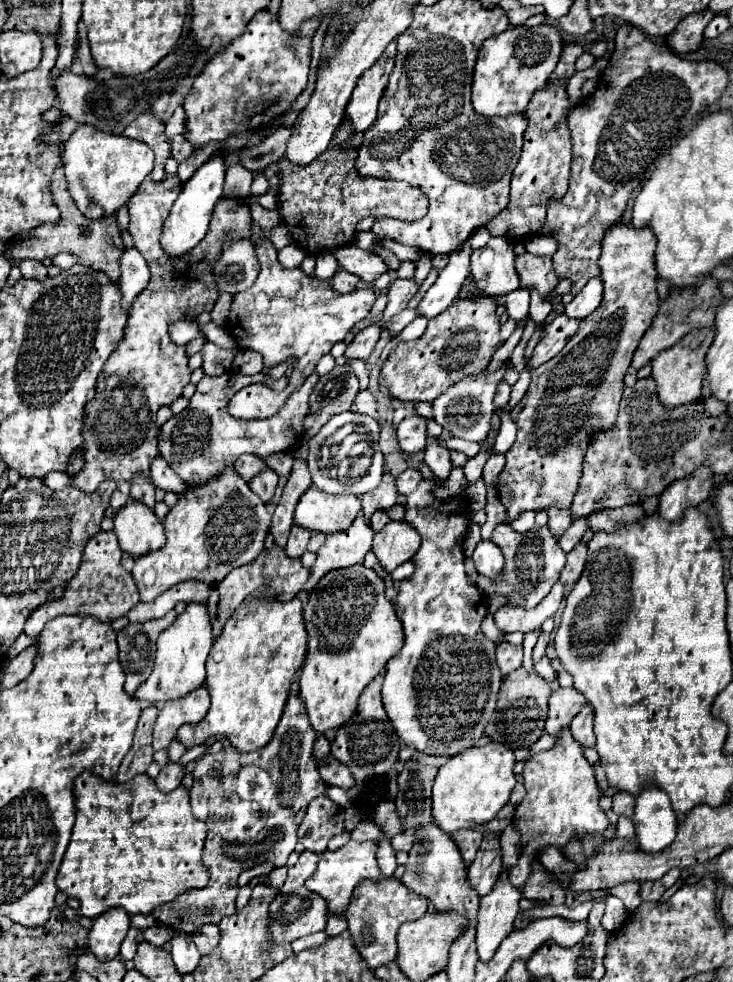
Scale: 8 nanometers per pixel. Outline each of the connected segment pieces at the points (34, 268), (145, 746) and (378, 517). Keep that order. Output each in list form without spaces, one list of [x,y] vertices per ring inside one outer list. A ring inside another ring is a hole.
[[[30,259],[20,261],[20,271],[24,277],[30,277],[30,279],[44,279],[46,277],[46,265],[42,265],[38,261],[30,261]]]
[[[150,705],[142,711],[138,727],[136,727],[136,735],[134,735],[134,745],[128,751],[128,755],[122,759],[116,781],[124,783],[140,773],[146,773],[148,765],[152,763],[152,753],[154,753],[152,751],[152,729],[154,729],[156,717],[158,717],[156,705]]]
[[[378,509],[372,517],[370,517],[370,525],[372,525],[372,529],[374,531],[380,531],[380,529],[384,529],[384,525],[390,521],[390,517],[388,517],[388,513],[384,511],[384,509]]]

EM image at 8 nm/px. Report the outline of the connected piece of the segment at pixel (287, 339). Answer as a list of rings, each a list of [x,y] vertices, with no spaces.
[[[260,239],[256,243],[256,253],[260,261],[260,275],[250,289],[234,295],[226,329],[242,349],[258,351],[268,367],[286,361],[290,355],[298,357],[298,367],[296,375],[288,377],[288,387],[282,393],[236,393],[228,403],[228,413],[236,419],[260,419],[276,415],[280,407],[288,401],[292,391],[296,391],[316,369],[320,357],[330,353],[332,345],[336,341],[342,341],[352,329],[352,325],[368,315],[372,303],[376,301],[374,289],[356,289],[352,293],[342,295],[332,289],[330,281],[306,275],[300,267],[284,269],[278,261],[272,241],[268,239]]]

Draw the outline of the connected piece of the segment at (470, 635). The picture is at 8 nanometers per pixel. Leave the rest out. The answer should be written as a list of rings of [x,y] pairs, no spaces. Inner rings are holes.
[[[406,469],[406,471],[400,473],[398,479],[396,479],[398,491],[408,497],[404,521],[408,521],[408,523],[412,523],[412,525],[416,527],[416,531],[418,531],[420,537],[422,537],[422,545],[420,545],[420,549],[416,551],[416,555],[412,557],[412,561],[416,563],[416,571],[414,571],[408,579],[404,579],[404,581],[400,583],[400,589],[398,589],[396,611],[398,611],[398,617],[400,617],[400,621],[402,621],[402,625],[404,625],[406,643],[404,643],[402,651],[400,651],[396,657],[392,657],[392,659],[388,661],[388,665],[386,665],[384,685],[382,685],[382,703],[384,703],[384,709],[386,709],[386,713],[388,713],[388,719],[392,721],[392,727],[396,729],[396,733],[398,733],[398,737],[400,737],[400,741],[402,741],[404,747],[414,747],[416,751],[420,751],[420,753],[424,753],[424,755],[448,755],[448,757],[452,757],[452,755],[462,753],[464,749],[474,747],[476,741],[482,737],[486,723],[490,721],[492,713],[496,711],[496,697],[498,697],[498,691],[500,691],[500,685],[502,685],[502,673],[500,673],[500,669],[498,669],[498,665],[496,665],[496,643],[492,643],[492,641],[480,631],[480,621],[482,621],[482,617],[484,617],[484,615],[480,615],[480,605],[486,603],[486,601],[484,601],[484,595],[478,591],[478,587],[476,587],[474,583],[468,581],[468,577],[466,577],[466,573],[464,573],[462,541],[464,541],[466,531],[468,531],[468,503],[466,503],[460,495],[456,495],[456,497],[452,497],[452,499],[448,499],[448,501],[438,499],[438,497],[434,495],[434,489],[436,489],[438,483],[442,483],[442,481],[440,481],[440,479],[434,479],[434,481],[424,479],[418,469]]]

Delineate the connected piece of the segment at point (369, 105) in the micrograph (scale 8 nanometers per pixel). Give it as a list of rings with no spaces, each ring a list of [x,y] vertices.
[[[390,43],[382,53],[380,61],[376,61],[376,65],[372,65],[372,69],[368,69],[360,77],[346,107],[346,117],[352,121],[354,131],[366,131],[376,119],[378,103],[380,97],[384,95],[394,63],[396,63],[396,43]]]

